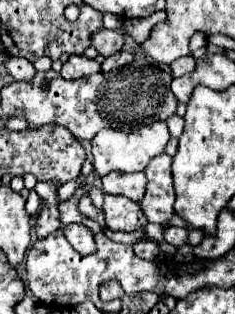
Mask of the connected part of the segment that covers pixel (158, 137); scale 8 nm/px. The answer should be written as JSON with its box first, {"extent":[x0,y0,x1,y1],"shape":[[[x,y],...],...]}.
{"extent":[91,121,170,178],"shape":[[[156,121],[141,126],[141,130],[135,130],[135,132],[121,132],[121,130],[105,128],[91,140],[93,142],[95,172],[103,178],[109,172],[139,172],[139,170],[145,170],[149,160],[159,156],[165,150],[165,144],[169,139],[170,133],[165,121]]]}

